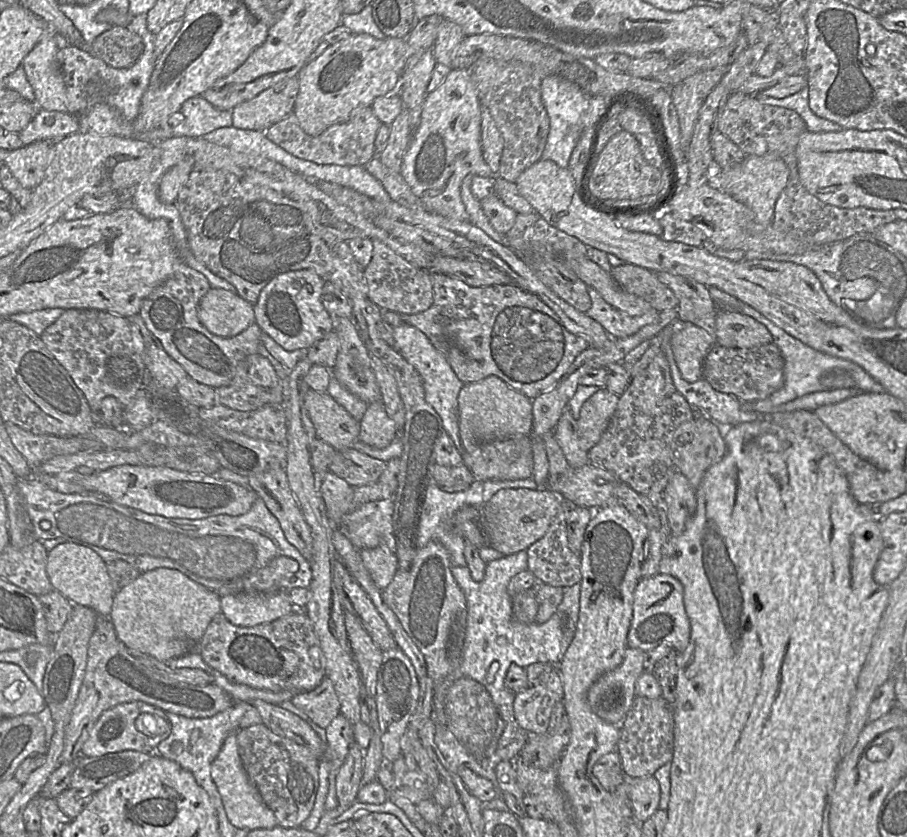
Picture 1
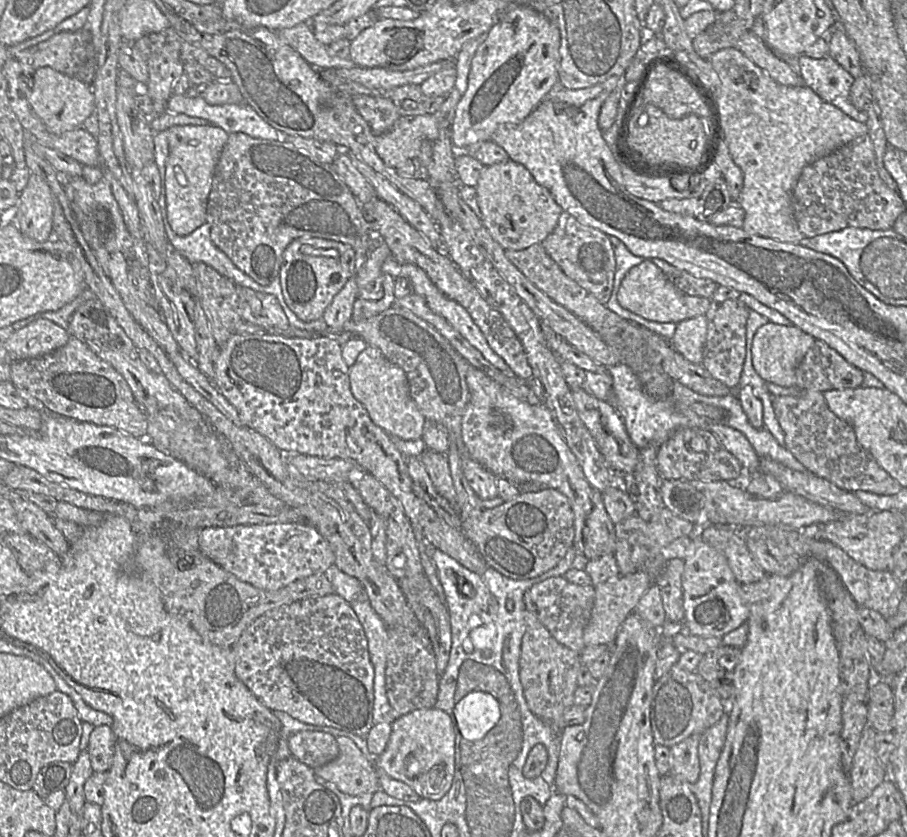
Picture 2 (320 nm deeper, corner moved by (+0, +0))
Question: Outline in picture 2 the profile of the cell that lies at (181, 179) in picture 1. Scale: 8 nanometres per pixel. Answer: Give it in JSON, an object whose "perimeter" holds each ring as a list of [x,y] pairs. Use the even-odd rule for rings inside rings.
{"perimeter":[[[215,125],[172,126],[167,131],[169,158],[164,179],[166,216],[173,232],[185,236],[206,222],[215,168],[229,134]]]}

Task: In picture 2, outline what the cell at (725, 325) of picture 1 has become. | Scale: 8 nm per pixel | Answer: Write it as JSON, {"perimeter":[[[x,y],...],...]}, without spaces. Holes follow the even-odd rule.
{"perimeter":[[[767,323],[755,333],[752,341],[752,364],[758,375],[767,383],[781,387],[794,387],[796,370],[816,339],[795,326]]]}

